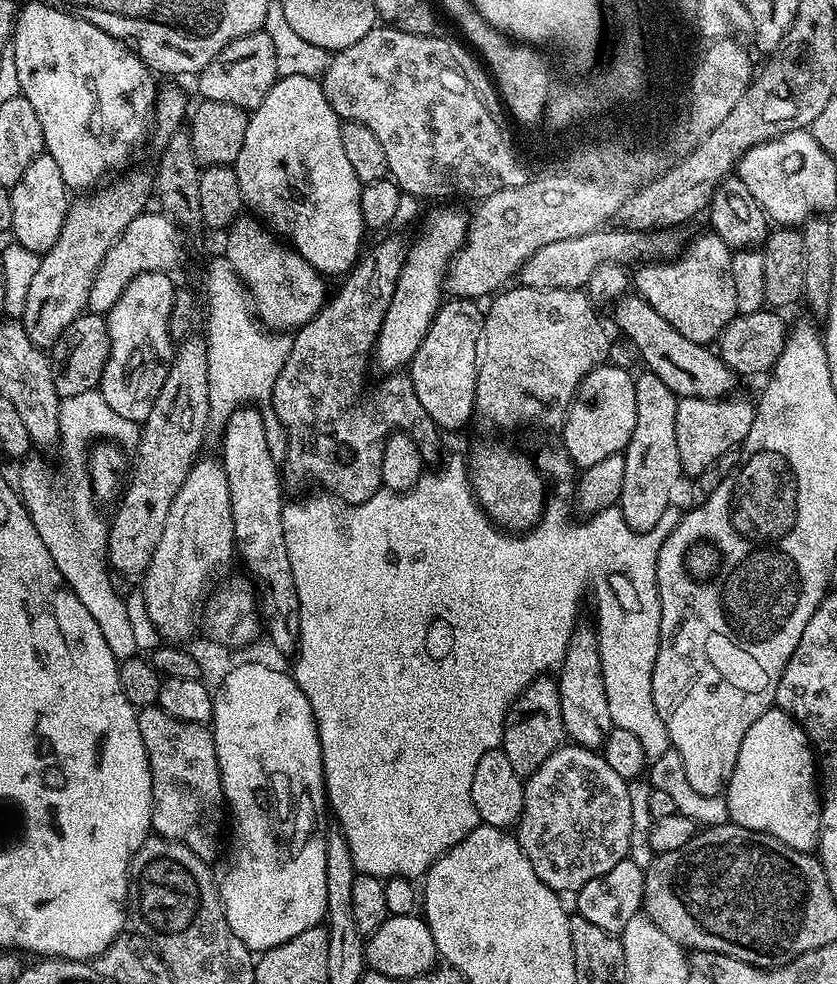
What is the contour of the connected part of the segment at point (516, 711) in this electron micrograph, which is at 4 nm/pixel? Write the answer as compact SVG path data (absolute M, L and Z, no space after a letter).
M551 675L537 676L518 694L504 723L503 749L521 778L530 777L565 743L560 685Z

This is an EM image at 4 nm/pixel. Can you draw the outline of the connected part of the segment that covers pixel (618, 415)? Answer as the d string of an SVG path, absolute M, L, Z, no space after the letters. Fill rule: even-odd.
M605 362L584 375L584 381L576 389L576 398L564 418L562 447L568 452L573 465L583 470L610 458L610 454L623 452L634 434L634 386L633 373Z

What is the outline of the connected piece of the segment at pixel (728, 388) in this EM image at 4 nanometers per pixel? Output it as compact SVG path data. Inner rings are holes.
M625 294L615 301L612 316L620 327L619 335L638 346L640 359L647 371L658 374L666 386L677 398L702 398L703 400L722 400L733 395L738 383L736 373L720 360L719 355L709 345L690 342L690 338L682 338L658 310L650 306L639 294Z

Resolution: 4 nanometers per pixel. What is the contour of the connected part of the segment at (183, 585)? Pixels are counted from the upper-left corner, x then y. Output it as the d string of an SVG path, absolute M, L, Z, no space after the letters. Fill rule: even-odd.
M203 458L197 459L193 467L190 469L189 474L186 476L182 488L178 490L178 494L175 494L174 500L170 502L170 510L166 517L166 524L162 527L162 538L159 539L157 549L154 550L154 556L150 560L149 568L142 575L142 582L144 582L142 593L145 598L146 610L149 611L150 621L152 621L165 641L188 642L184 640L191 638L192 631L195 630L196 624L198 628L198 613L201 611L202 605L205 603L206 597L209 595L210 589L213 587L212 579L215 578L216 572L222 571L223 568L231 562L231 560L234 560L235 546L234 518L230 514L230 486L226 482L226 470L224 469L224 465L216 458L213 458L213 460L203 460Z

